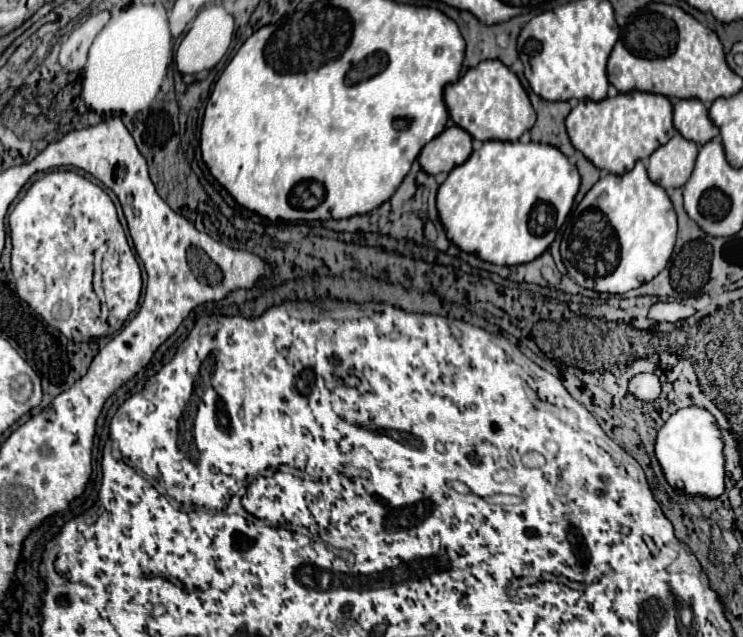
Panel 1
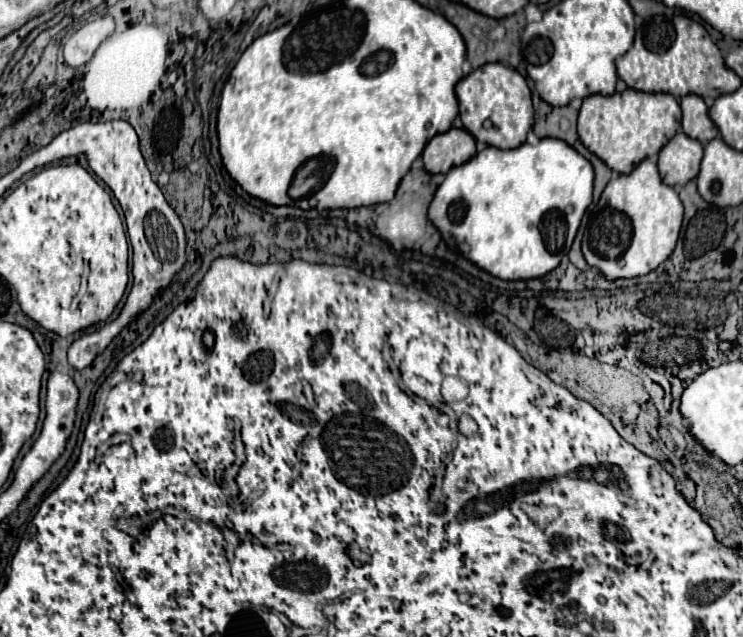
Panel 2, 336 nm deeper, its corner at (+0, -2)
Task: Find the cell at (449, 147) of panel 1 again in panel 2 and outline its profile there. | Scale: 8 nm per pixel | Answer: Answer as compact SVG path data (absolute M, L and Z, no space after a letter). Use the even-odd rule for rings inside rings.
M450 129L434 135L422 153L426 171L448 173L452 167L470 161L476 155L476 141L464 129Z

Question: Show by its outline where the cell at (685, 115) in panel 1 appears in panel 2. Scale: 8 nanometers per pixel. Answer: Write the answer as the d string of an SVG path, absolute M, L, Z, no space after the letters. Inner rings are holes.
M686 95L680 99L682 107L682 129L692 139L708 143L718 137L718 127L708 117L708 107L700 95Z

